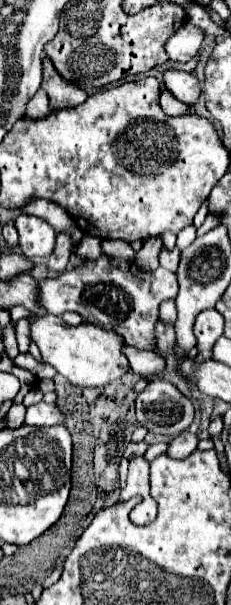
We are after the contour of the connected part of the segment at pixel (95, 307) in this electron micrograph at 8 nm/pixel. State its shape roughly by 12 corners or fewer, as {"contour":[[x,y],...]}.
{"contour":[[112,257],[40,281],[52,315],[74,311],[134,349],[156,349],[172,271]]}

